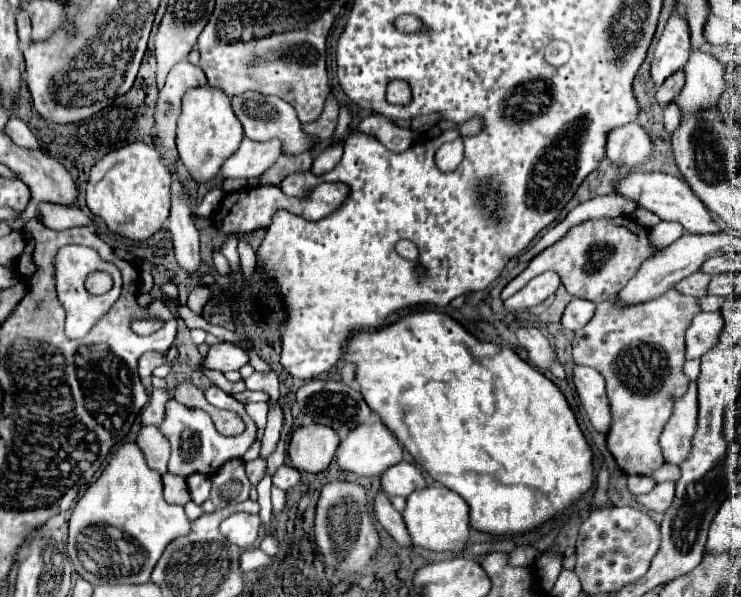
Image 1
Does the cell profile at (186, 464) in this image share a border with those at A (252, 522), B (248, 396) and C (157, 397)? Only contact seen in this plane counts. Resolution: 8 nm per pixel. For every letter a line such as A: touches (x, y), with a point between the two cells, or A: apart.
A: apart
B: touches (237, 400)
C: touches (165, 411)

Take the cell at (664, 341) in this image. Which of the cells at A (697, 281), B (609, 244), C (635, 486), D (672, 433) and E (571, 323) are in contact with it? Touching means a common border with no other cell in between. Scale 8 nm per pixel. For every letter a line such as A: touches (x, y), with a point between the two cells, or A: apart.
A: touches (685, 294)
B: touches (605, 301)
C: touches (639, 475)
D: touches (668, 421)
E: touches (589, 320)

